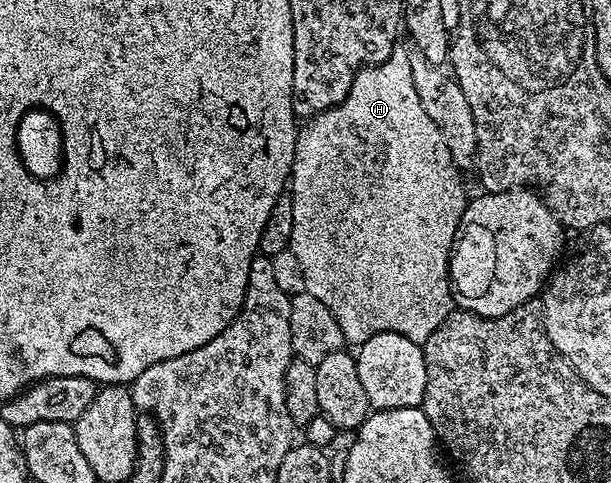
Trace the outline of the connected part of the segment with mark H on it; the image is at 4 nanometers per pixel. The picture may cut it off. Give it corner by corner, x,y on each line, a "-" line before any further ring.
396,47
392,55
384,63
368,65
354,74
354,81
344,100
328,111
318,113
309,118
306,125
297,130
294,139
294,162
290,168
288,192
292,199
292,239
290,249
300,263
300,271
304,271
306,292
316,295
328,311
340,323
343,342
352,343
351,346
363,345
372,335
377,333
395,333
404,335
408,339
424,343
444,323
446,316
452,311
450,296
450,251
454,247
454,236
466,210
468,197
462,194
460,170
455,165
452,155
448,155
448,147
444,145
418,145
418,109
420,103
412,99
410,84
410,53

